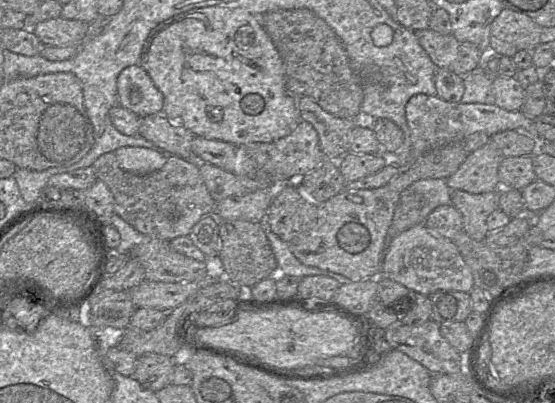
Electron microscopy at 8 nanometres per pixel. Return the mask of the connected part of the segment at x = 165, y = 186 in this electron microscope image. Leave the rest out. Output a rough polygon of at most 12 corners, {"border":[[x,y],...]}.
{"border":[[115,153],[91,166],[114,213],[143,235],[188,236],[214,213],[194,159],[149,174]]}

